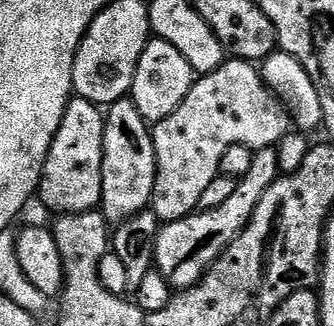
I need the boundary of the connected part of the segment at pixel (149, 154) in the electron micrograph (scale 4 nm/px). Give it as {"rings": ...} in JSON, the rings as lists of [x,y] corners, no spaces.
{"rings":[[[131,96],[107,106],[104,113],[104,142],[102,143],[102,199],[98,209],[109,226],[121,225],[126,219],[149,208],[154,195],[156,156],[150,123],[142,119]]]}

